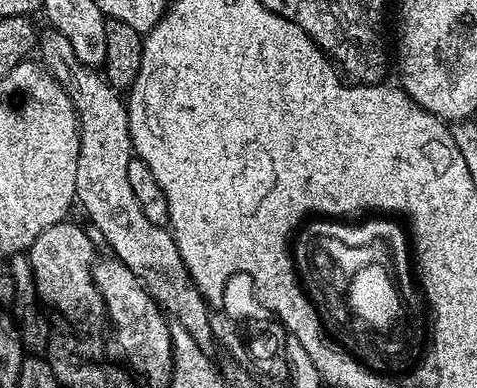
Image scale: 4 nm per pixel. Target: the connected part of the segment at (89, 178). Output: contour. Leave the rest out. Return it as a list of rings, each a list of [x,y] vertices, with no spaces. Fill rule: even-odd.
[[[47,30],[47,35],[41,36],[37,44],[37,58],[43,67],[49,71],[52,78],[62,86],[62,90],[68,93],[72,105],[78,114],[78,132],[80,133],[80,153],[76,161],[76,203],[86,210],[88,218],[94,222],[93,230],[106,238],[106,243],[111,247],[115,258],[128,268],[131,273],[141,281],[147,293],[154,302],[162,308],[163,312],[173,322],[179,323],[192,335],[200,349],[213,352],[216,344],[212,325],[210,324],[211,308],[206,298],[196,289],[180,253],[176,249],[176,241],[173,234],[166,227],[157,227],[144,217],[144,209],[140,209],[140,201],[136,201],[136,193],[132,193],[132,185],[128,185],[128,161],[132,157],[130,146],[130,126],[128,125],[128,113],[123,96],[115,91],[105,78],[97,70],[85,67],[76,57],[72,45],[68,45],[68,37],[64,37],[58,31]]]

